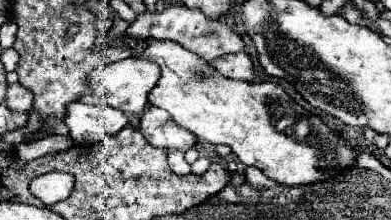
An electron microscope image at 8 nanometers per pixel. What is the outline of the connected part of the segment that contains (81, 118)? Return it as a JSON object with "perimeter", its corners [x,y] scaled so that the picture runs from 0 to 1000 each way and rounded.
{"perimeter":[[[182,464],[171,482],[166,564],[182,591],[192,655],[248,655],[269,618],[294,618],[325,573],[325,527],[274,473]]]}

